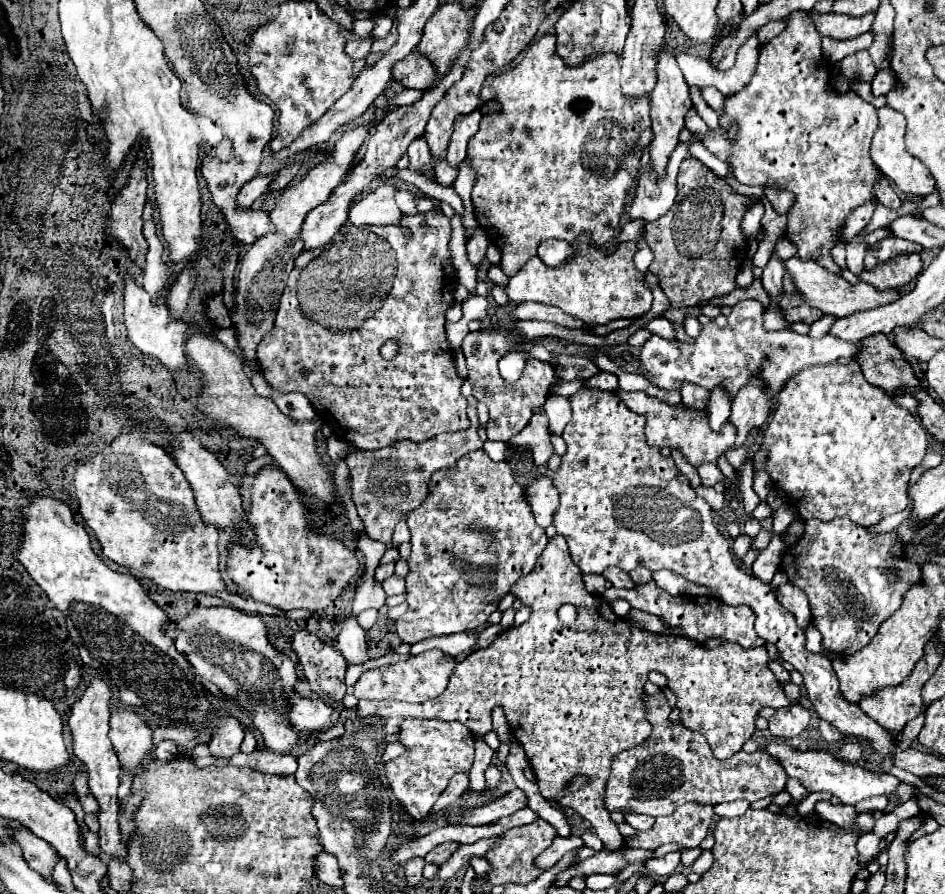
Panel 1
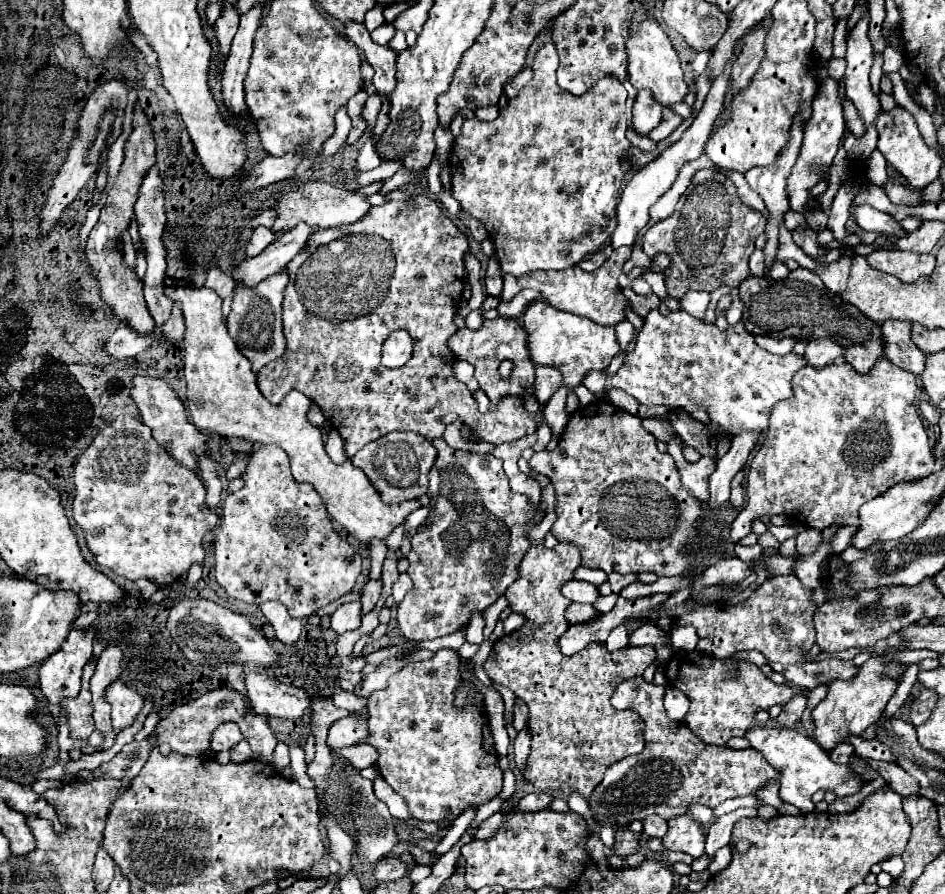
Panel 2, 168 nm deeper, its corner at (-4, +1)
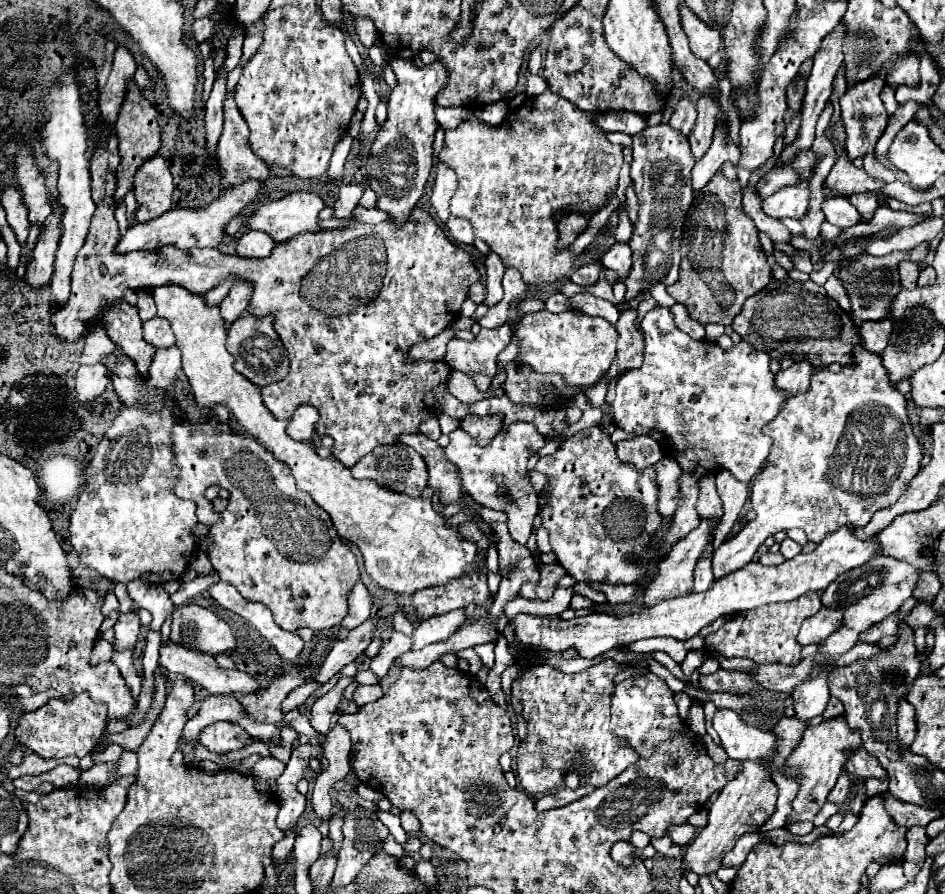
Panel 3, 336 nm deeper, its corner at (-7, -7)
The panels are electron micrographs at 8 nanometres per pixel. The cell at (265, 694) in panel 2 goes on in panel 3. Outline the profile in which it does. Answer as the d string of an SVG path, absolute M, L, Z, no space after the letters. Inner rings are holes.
M168 640L160 646L160 666L164 666L170 674L182 674L188 680L204 686L210 694L254 694L258 690L258 682L240 670L224 670L216 664L214 656L198 652L198 650L186 650L184 646L176 646L176 642Z

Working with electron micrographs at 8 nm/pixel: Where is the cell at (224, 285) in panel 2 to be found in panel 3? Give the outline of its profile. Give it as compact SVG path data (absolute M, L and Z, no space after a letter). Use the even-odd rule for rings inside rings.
M248 180L248 182L244 182L236 188L224 190L220 200L212 202L210 206L206 206L202 210L168 210L160 218L148 220L144 224L134 224L126 230L126 234L120 234L120 240L116 244L116 254L128 254L128 252L138 252L138 250L154 250L156 246L160 248L164 244L174 244L174 246L184 248L184 250L188 250L188 248L216 248L222 242L226 224L256 198L260 188L262 188L260 182Z

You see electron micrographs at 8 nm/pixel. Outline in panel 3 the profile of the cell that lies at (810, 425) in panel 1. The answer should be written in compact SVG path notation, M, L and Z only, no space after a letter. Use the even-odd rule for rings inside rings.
M856 346L856 354L852 354L852 366L842 366L840 372L814 370L810 378L810 390L786 400L780 414L764 428L764 434L772 438L772 450L764 462L764 468L756 474L750 492L752 508L758 516L736 536L724 540L720 548L714 550L714 580L724 578L724 574L732 574L740 566L748 564L758 546L780 530L802 528L810 542L820 544L840 526L864 528L876 510L896 504L908 482L918 474L922 460L922 446L918 444L906 414L906 398L888 382L888 374L880 356L872 354L864 346Z

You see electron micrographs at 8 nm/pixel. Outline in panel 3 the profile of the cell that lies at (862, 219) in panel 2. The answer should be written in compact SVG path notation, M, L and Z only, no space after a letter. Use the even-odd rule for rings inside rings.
M828 198L822 204L822 212L826 220L840 228L850 228L854 224L860 224L858 210L848 202L848 198Z

